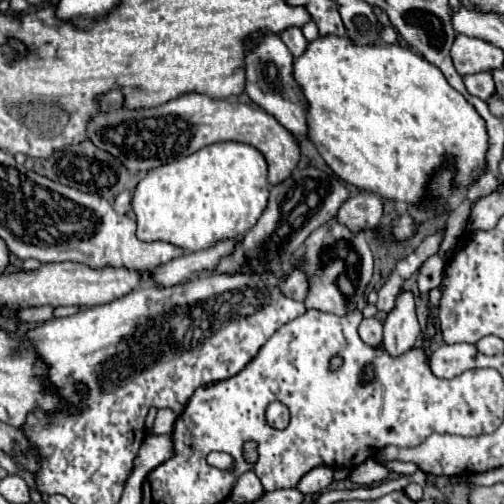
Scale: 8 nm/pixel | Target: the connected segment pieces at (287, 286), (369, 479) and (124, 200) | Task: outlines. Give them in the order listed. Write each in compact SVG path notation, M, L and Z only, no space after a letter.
M294 269L280 287L282 287L284 295L288 295L294 301L300 301L302 303L306 299L306 293L310 291L310 281L308 281L308 277L306 277L304 271Z
M368 459L350 471L348 481L354 485L372 485L372 483L384 481L388 475L390 475L390 471L386 467L382 467L374 459Z
M122 191L114 201L114 209L118 213L128 213L132 209L132 191Z

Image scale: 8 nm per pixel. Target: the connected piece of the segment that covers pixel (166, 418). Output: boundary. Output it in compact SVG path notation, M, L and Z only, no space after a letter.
M160 409L156 413L156 421L154 421L154 433L170 433L174 429L174 421L178 419L178 415L170 409Z

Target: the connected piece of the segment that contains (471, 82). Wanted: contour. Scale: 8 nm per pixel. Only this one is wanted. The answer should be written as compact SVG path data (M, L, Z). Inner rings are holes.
M472 73L472 75L466 75L462 79L464 79L468 93L474 97L480 97L486 101L494 93L494 81L492 81L490 73Z

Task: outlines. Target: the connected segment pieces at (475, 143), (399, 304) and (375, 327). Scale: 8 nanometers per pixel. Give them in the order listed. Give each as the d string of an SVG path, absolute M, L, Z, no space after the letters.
M322 35L310 41L306 51L294 59L292 77L298 81L302 95L308 101L308 141L340 179L358 189L394 201L420 203L430 175L444 161L456 165L456 185L468 185L472 181L472 171L486 163L488 135L484 119L448 85L436 65L400 43L356 45L348 37Z
M400 291L396 297L394 309L384 321L384 349L390 355L402 355L416 345L418 335L422 333L416 319L416 301L412 291Z
M376 317L362 319L358 333L360 333L360 339L368 345L380 345L382 343L382 323Z

